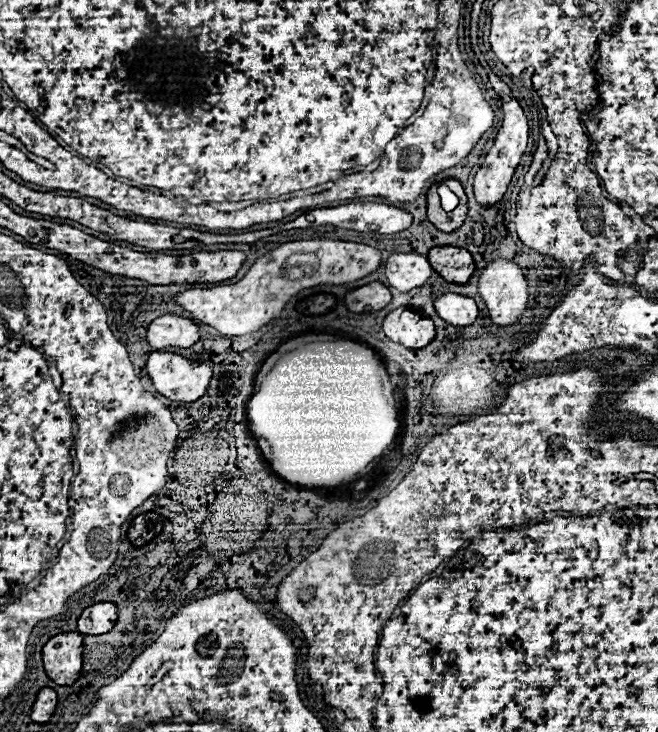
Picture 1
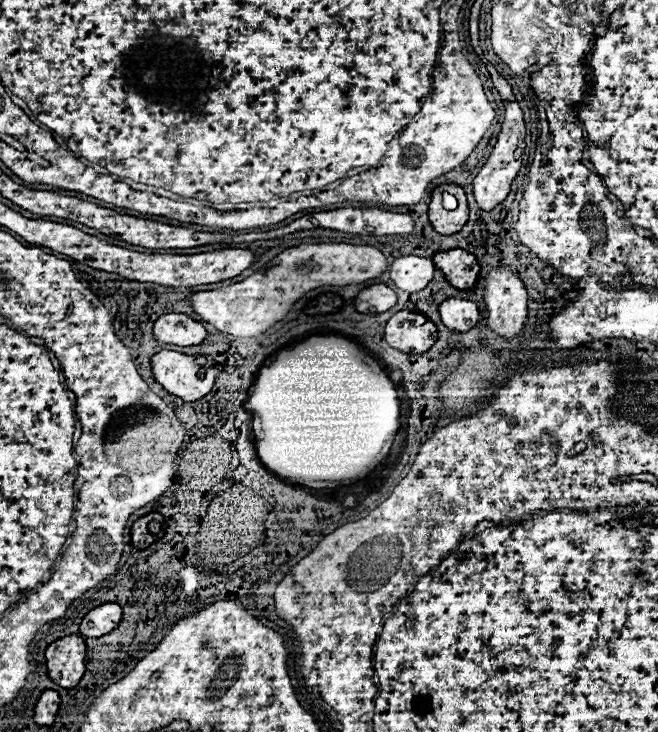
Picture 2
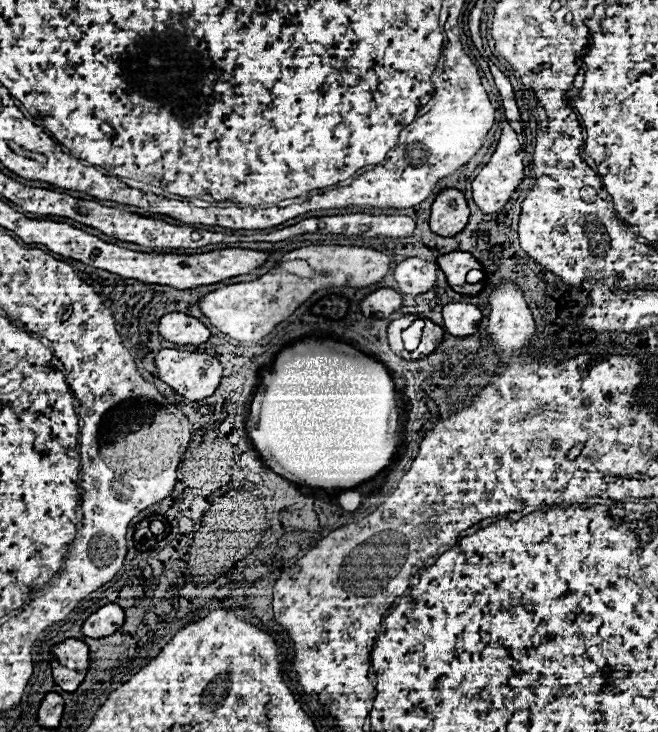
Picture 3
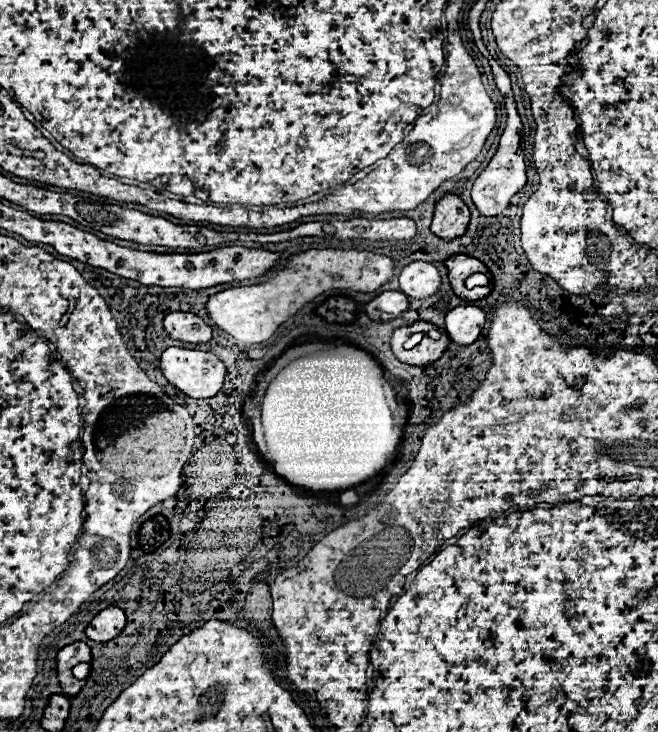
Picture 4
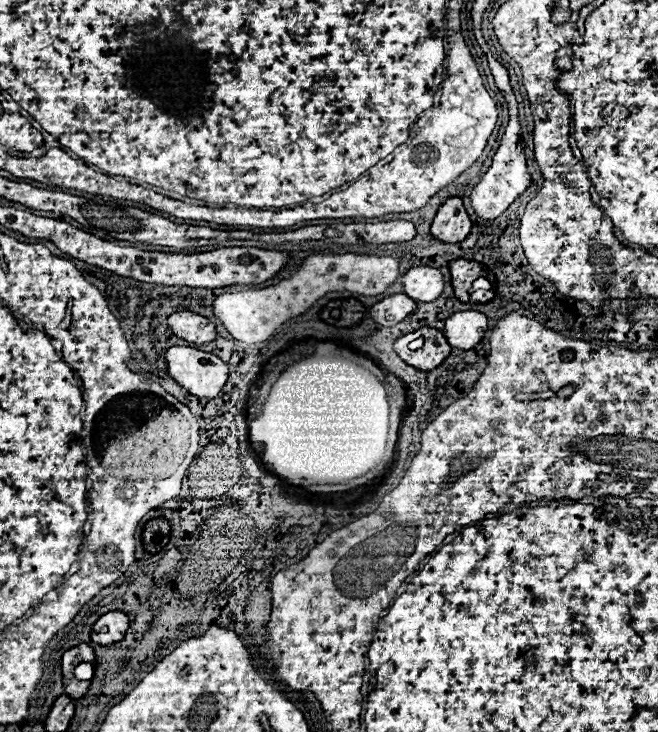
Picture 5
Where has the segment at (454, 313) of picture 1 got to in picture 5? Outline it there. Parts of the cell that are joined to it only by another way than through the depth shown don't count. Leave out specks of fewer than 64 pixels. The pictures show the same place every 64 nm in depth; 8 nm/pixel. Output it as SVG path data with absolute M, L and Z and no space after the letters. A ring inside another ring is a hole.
M456 312L446 320L444 336L452 348L472 350L476 344L482 342L484 332L488 330L488 318L480 312Z

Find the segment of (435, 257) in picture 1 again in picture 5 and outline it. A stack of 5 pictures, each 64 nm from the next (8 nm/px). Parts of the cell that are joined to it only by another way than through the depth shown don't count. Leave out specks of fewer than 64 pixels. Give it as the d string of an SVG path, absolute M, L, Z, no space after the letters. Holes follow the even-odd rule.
M456 260L452 266L450 266L450 274L452 274L452 284L454 284L454 292L456 292L456 298L460 302L470 302L470 304L486 304L494 298L496 292L470 292L472 288L472 282L480 276L488 278L492 284L496 284L496 278L494 274L484 268L484 264L476 264L476 262L470 262L470 260Z

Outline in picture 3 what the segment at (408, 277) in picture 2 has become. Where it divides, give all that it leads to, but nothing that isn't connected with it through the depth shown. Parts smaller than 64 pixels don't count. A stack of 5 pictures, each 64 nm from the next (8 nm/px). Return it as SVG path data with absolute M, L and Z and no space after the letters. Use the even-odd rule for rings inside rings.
M406 258L394 268L394 278L402 294L424 294L436 284L436 264L420 258Z

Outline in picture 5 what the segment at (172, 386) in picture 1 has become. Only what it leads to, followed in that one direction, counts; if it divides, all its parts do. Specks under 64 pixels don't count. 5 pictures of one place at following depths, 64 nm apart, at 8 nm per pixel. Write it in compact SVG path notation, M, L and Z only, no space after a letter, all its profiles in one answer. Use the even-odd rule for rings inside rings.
M172 346L166 352L170 376L198 398L216 398L228 382L228 366L214 354L190 346Z

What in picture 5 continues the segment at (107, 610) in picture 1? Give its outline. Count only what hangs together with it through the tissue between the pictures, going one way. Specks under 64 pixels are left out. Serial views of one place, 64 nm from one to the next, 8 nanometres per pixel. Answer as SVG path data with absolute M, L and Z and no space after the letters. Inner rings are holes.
M118 610L108 612L100 616L100 620L94 624L92 640L100 646L110 646L114 642L120 642L126 636L128 626L130 626L130 620L124 612L118 612Z

